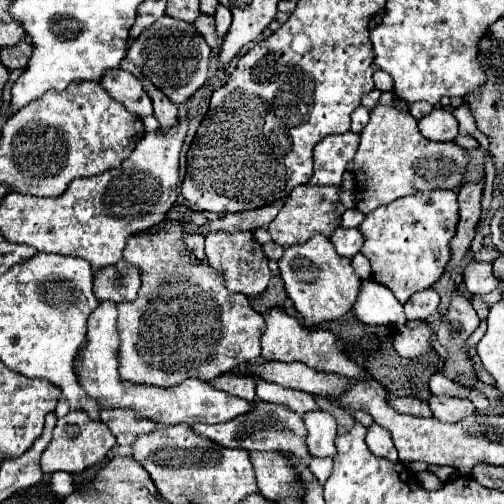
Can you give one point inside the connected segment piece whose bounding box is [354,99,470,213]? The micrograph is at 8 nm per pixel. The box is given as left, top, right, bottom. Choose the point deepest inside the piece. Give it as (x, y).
(393, 160)

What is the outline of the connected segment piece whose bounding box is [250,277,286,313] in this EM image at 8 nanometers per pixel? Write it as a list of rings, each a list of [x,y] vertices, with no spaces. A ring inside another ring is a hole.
[[[272,277],[264,293],[260,293],[258,297],[250,297],[250,305],[258,313],[266,313],[272,307],[282,307],[284,301],[286,301],[286,291],[284,291],[284,283],[280,277]]]

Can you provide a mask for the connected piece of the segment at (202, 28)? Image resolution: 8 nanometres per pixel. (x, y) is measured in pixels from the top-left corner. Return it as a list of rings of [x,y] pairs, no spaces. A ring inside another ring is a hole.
[[[200,15],[196,21],[194,21],[196,29],[204,35],[204,39],[210,43],[212,51],[218,53],[220,45],[222,45],[222,39],[216,35],[216,27],[214,27],[214,17],[208,17],[208,15]]]

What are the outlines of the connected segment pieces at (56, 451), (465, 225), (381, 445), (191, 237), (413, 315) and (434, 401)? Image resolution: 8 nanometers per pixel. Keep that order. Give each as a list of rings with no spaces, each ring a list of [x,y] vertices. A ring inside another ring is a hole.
[[[70,411],[66,417],[58,419],[52,441],[50,441],[48,449],[42,453],[40,465],[42,465],[44,473],[54,473],[54,471],[80,473],[86,467],[92,467],[94,463],[102,461],[114,445],[116,445],[114,435],[100,419],[92,421],[84,411]]]
[[[484,179],[476,183],[464,183],[458,189],[458,203],[460,203],[460,221],[458,221],[458,231],[456,237],[452,239],[452,259],[448,263],[448,269],[454,269],[466,255],[474,233],[476,233],[476,223],[480,219],[482,211],[482,191],[484,191]]]
[[[372,425],[368,429],[368,435],[366,435],[366,443],[370,447],[370,451],[378,457],[384,457],[388,461],[398,461],[398,453],[396,453],[396,447],[392,443],[392,435],[380,427],[380,425]]]
[[[184,233],[184,243],[186,243],[186,249],[194,255],[196,263],[204,263],[206,261],[206,255],[204,255],[204,235]]]
[[[430,287],[430,289],[418,291],[416,295],[412,295],[412,297],[404,303],[404,311],[406,311],[406,317],[408,317],[408,319],[424,321],[426,317],[430,317],[430,315],[438,309],[438,303],[440,303],[440,297],[438,297],[438,293]]]
[[[432,395],[428,401],[432,413],[436,419],[446,421],[446,423],[456,423],[462,417],[468,417],[474,413],[474,407],[468,399],[460,399],[460,397],[448,397],[448,395]]]

